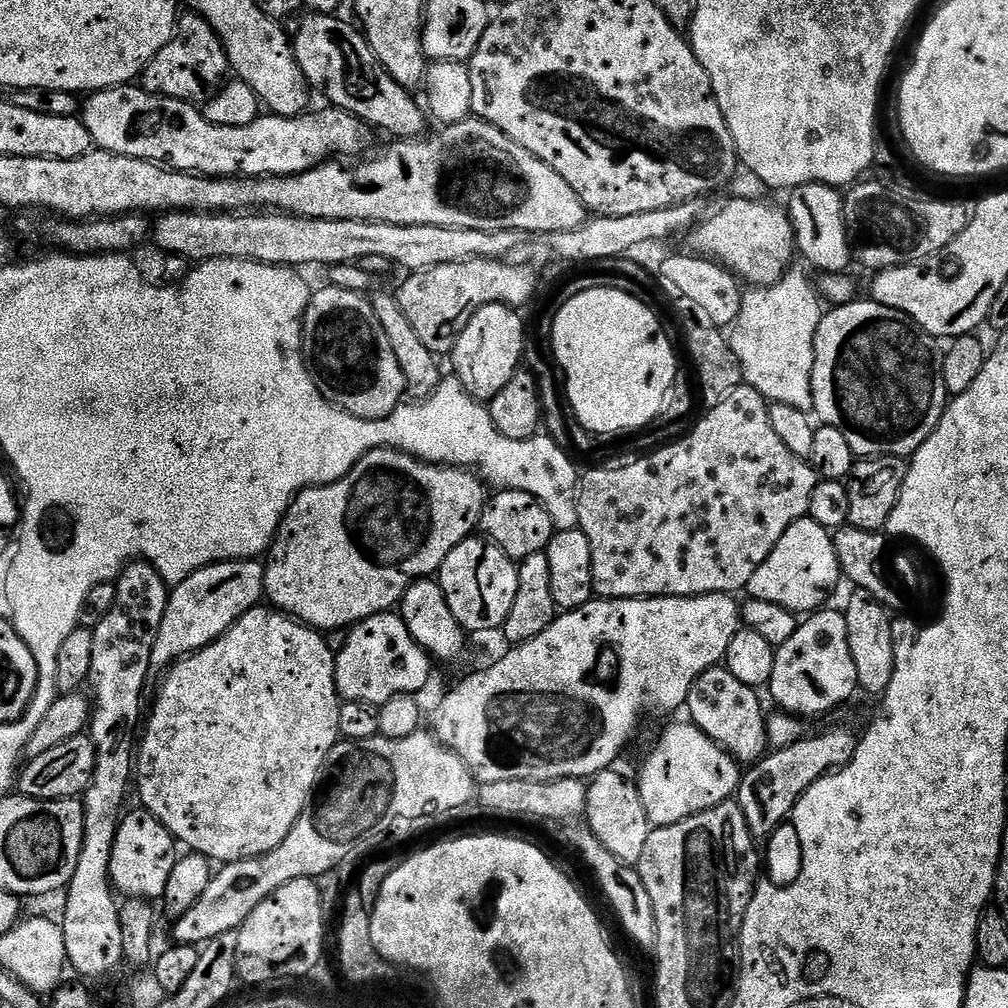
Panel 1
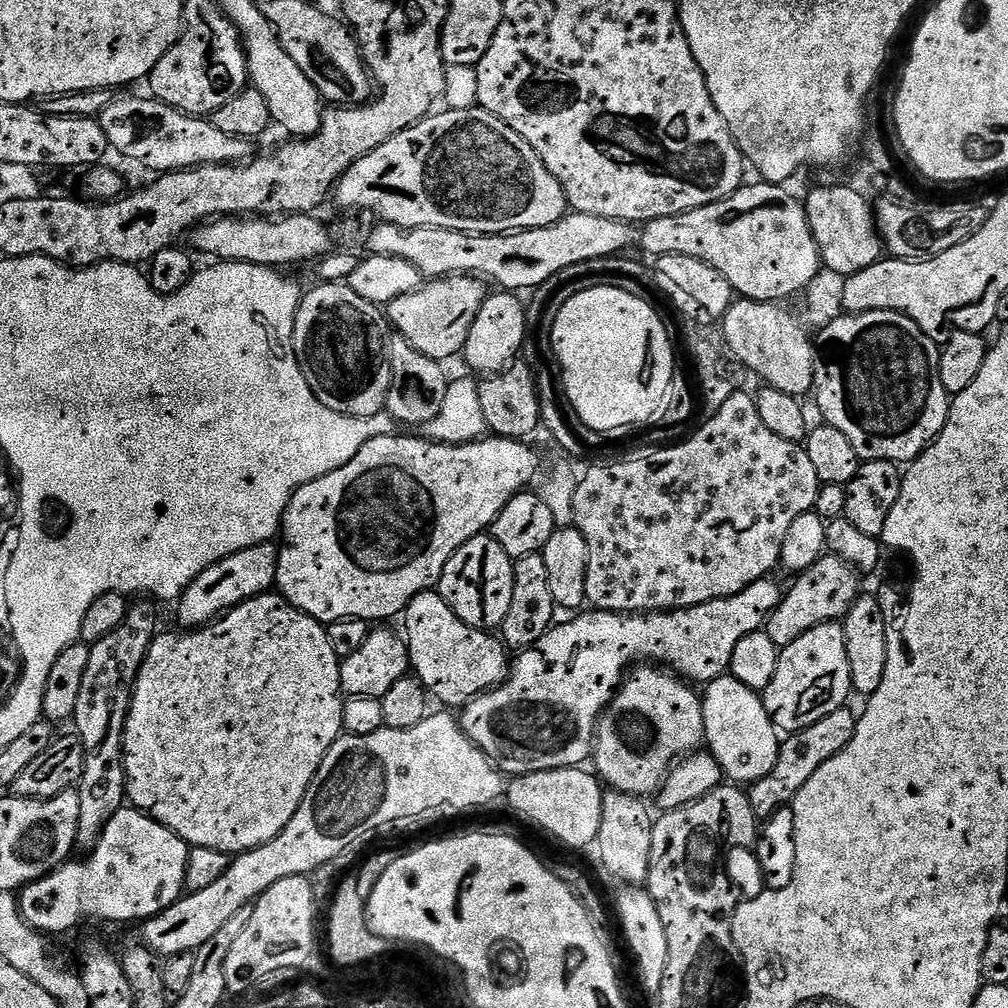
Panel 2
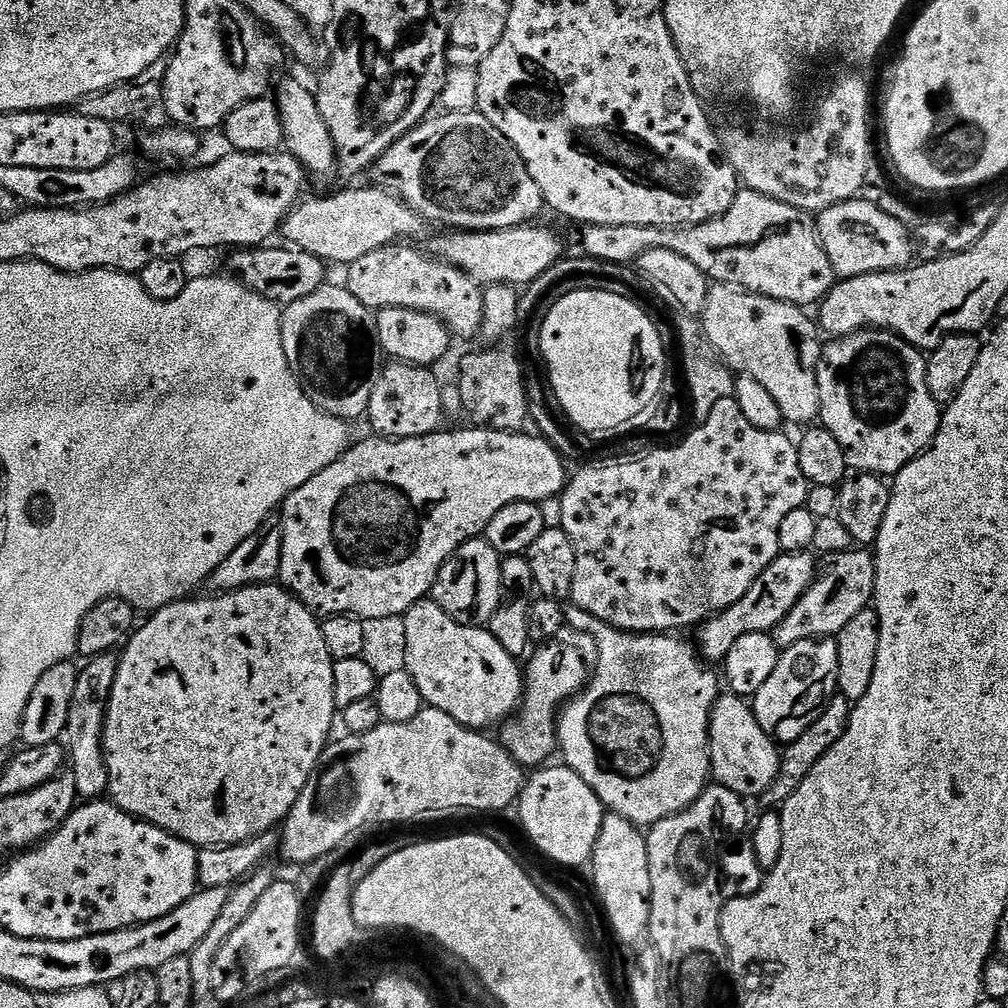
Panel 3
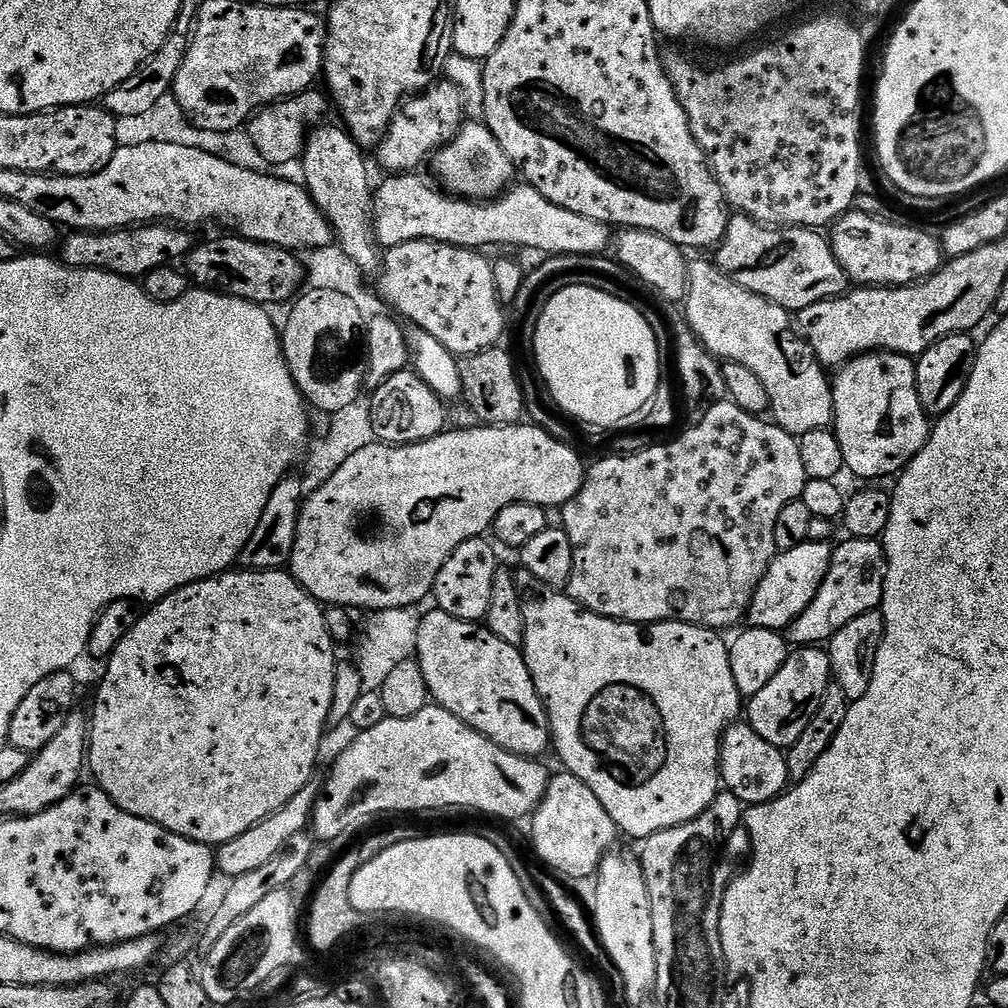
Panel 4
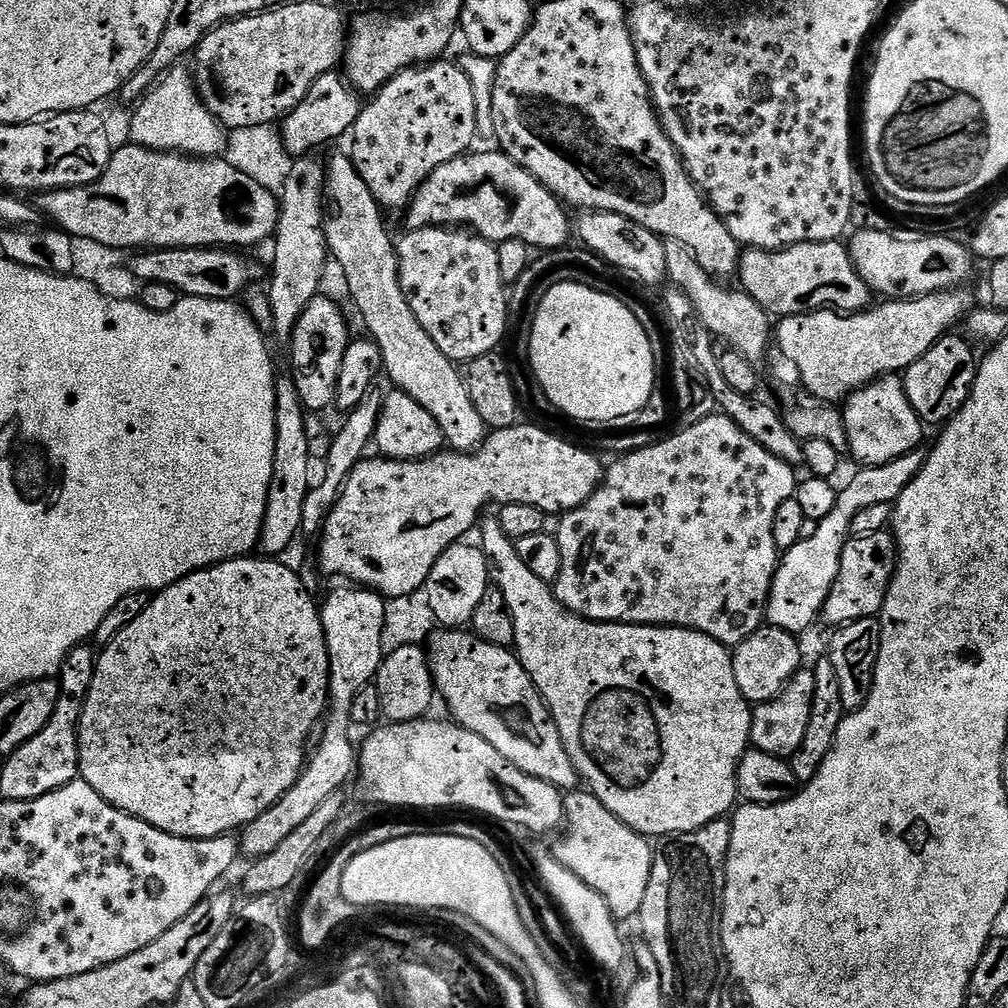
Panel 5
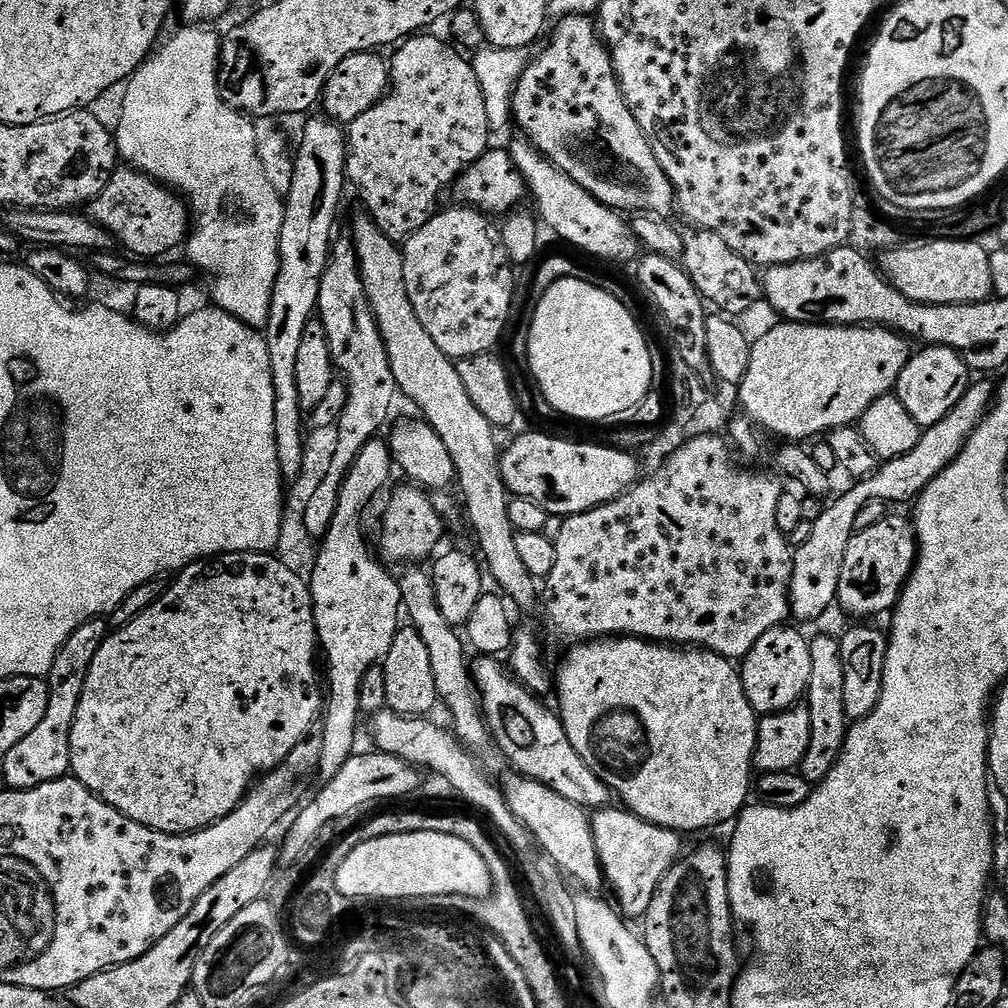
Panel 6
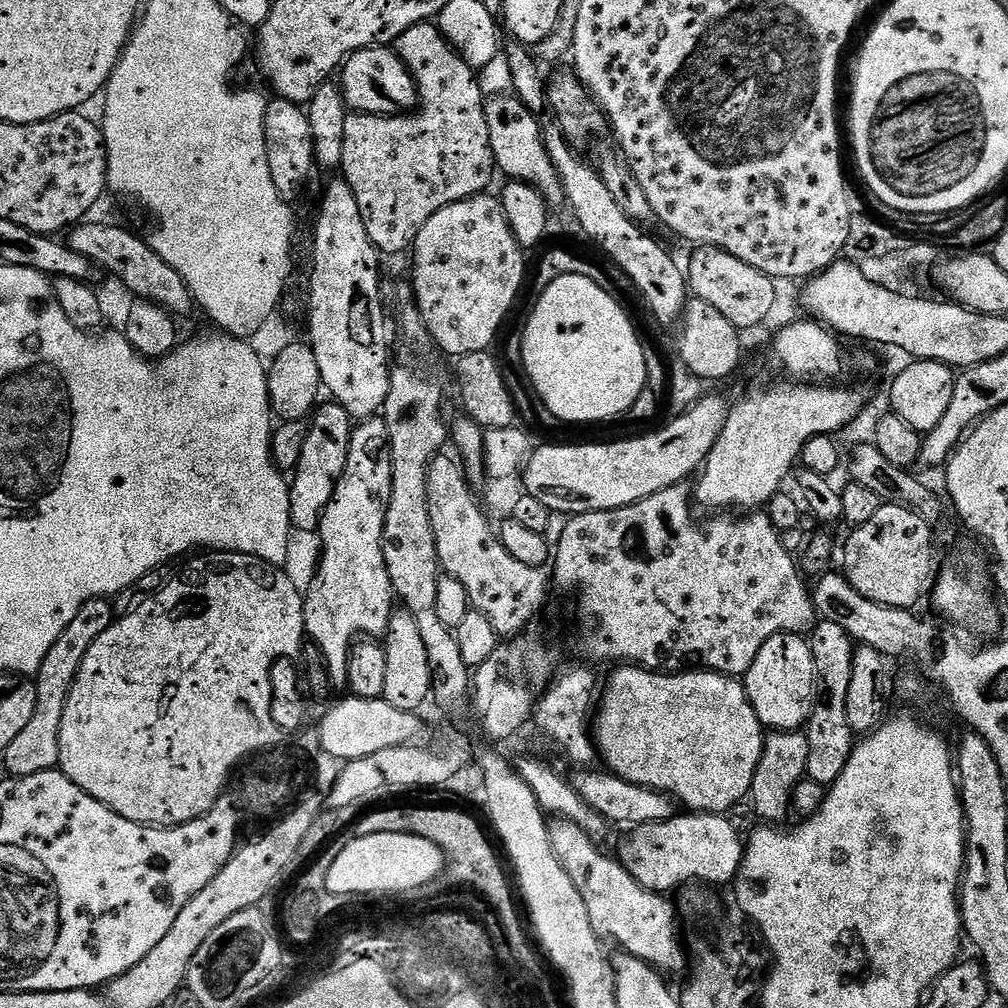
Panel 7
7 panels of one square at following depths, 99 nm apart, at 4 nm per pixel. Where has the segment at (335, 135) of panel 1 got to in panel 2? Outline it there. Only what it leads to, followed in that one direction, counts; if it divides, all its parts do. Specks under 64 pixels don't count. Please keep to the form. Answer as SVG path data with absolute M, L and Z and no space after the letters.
M128 96L125 100L120 100L120 98L113 99L110 106L106 106L106 110L101 112L98 119L102 130L106 130L106 138L110 145L111 151L121 152L128 160L133 160L136 164L141 164L144 168L153 168L153 173L163 174L165 172L178 172L182 168L200 168L204 164L238 164L241 162L247 162L253 159L254 151L252 152L252 147L254 147L253 141L250 140L239 140L234 138L230 134L222 134L222 130L218 130L218 126L212 124L211 119L201 118L199 116L188 116L184 112L178 111L176 108L171 108L166 106L161 100L155 98L147 98L148 100L143 100L140 96Z

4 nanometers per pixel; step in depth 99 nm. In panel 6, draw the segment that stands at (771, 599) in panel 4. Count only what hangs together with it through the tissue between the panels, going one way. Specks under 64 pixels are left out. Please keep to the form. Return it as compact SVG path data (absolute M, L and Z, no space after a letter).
M988 378L977 380L980 380L977 384L976 381L969 383L966 394L962 394L962 400L958 402L958 406L954 406L954 410L950 410L950 414L946 414L946 418L942 418L942 422L934 422L934 426L921 431L918 446L914 446L914 450L910 450L910 454L883 461L872 475L865 480L855 481L849 492L842 493L833 504L829 503L822 515L812 521L813 530L811 530L807 541L795 549L792 558L792 577L788 587L788 602L793 617L797 616L800 620L816 620L831 604L837 603L836 595L838 594L838 578L842 574L842 558L846 558L846 546L850 542L852 533L857 531L856 519L862 506L866 506L871 500L891 502L893 505L895 505L894 503L900 504L903 500L915 501L924 493L926 486L930 486L930 482L958 455L972 431L982 423L984 417L988 415L988 409L992 407L994 384L991 384L988 381L991 379Z

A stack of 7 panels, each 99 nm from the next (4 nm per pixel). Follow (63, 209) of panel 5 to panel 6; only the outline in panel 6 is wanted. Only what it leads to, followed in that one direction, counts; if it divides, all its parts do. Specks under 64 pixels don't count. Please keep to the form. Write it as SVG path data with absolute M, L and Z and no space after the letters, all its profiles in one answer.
M131 166L117 167L110 182L106 182L106 190L92 199L86 212L94 223L112 235L119 247L125 248L125 253L136 258L167 257L164 256L167 252L187 241L190 231L187 203L173 189Z

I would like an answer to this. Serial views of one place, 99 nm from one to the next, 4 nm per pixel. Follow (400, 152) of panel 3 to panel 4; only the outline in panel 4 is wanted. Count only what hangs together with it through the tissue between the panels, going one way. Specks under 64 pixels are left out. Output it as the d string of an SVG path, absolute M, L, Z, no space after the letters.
M483 122L465 123L455 138L431 157L431 164L432 172L436 175L435 183L449 196L477 202L487 202L496 199L497 196L503 196L513 183L512 176L517 175L506 150L498 146L494 134Z

